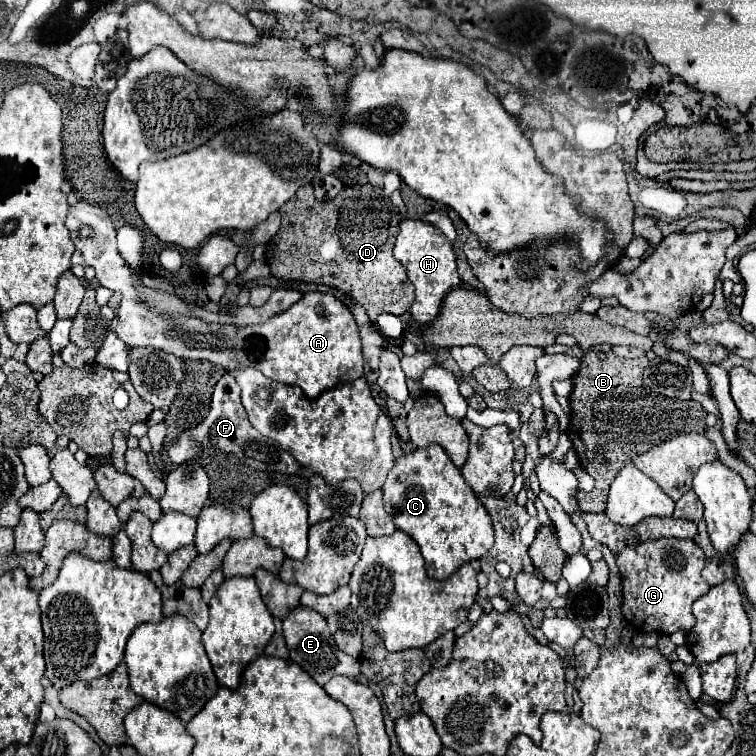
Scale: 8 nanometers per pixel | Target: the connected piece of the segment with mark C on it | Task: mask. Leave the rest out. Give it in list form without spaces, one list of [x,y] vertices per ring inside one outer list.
[[[429,444],[427,448],[417,448],[395,460],[395,464],[389,470],[387,480],[383,484],[383,502],[385,502],[387,514],[393,518],[395,526],[399,530],[407,532],[419,544],[421,554],[425,558],[425,568],[427,568],[429,578],[445,580],[459,566],[485,556],[493,546],[493,524],[491,524],[491,518],[489,518],[485,506],[479,502],[475,492],[463,480],[461,470],[449,460],[449,456],[445,454],[445,450],[439,444]]]

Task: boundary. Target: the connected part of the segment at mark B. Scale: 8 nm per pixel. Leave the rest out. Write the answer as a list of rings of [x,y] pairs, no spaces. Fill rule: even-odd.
[[[603,344],[603,354],[605,360],[601,362],[597,350],[589,348],[579,372],[573,376],[573,392],[569,396],[571,422],[567,436],[579,454],[579,464],[595,480],[591,492],[577,492],[577,504],[583,512],[605,512],[609,486],[633,456],[679,434],[705,432],[705,410],[699,402],[663,398],[651,394],[643,384],[647,356],[633,360],[617,358],[607,344]]]

